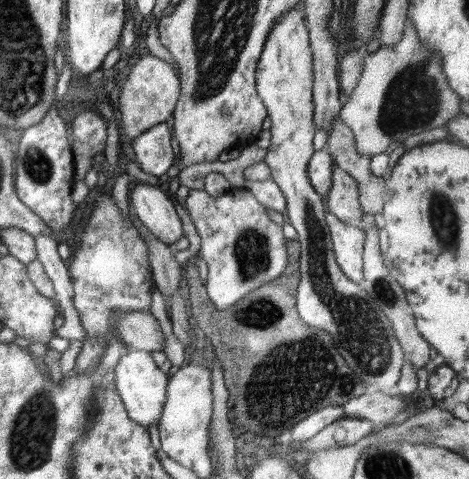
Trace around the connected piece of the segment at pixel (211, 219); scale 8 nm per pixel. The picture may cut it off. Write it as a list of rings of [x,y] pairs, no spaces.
[[[244,186],[219,197],[189,189],[184,205],[200,236],[198,254],[208,266],[205,290],[218,310],[229,309],[265,282],[279,278],[287,268],[287,239],[282,226],[269,218],[267,208]]]

